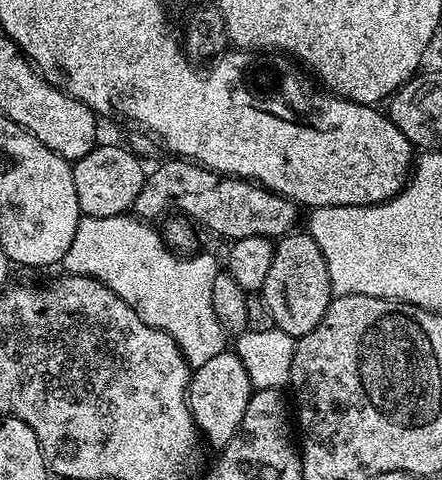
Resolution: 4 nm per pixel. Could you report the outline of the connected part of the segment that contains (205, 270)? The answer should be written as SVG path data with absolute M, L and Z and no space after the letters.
M123 214L114 216L113 218L86 218L84 217L84 226L78 224L78 228L74 232L74 240L70 240L70 248L66 248L66 256L62 263L63 273L65 275L81 274L87 278L96 278L99 282L103 282L105 286L109 286L122 300L126 300L126 304L130 304L130 308L134 308L134 312L138 312L138 316L150 328L158 328L162 332L166 332L178 344L178 348L184 354L184 358L188 361L189 367L195 368L207 362L214 356L221 354L226 348L226 335L222 324L218 324L218 316L214 316L213 289L216 275L221 273L222 266L216 263L216 258L212 254L200 254L201 252L189 253L185 256L183 253L177 253L164 242L161 231L155 225L149 224L145 219L139 216L125 217Z

